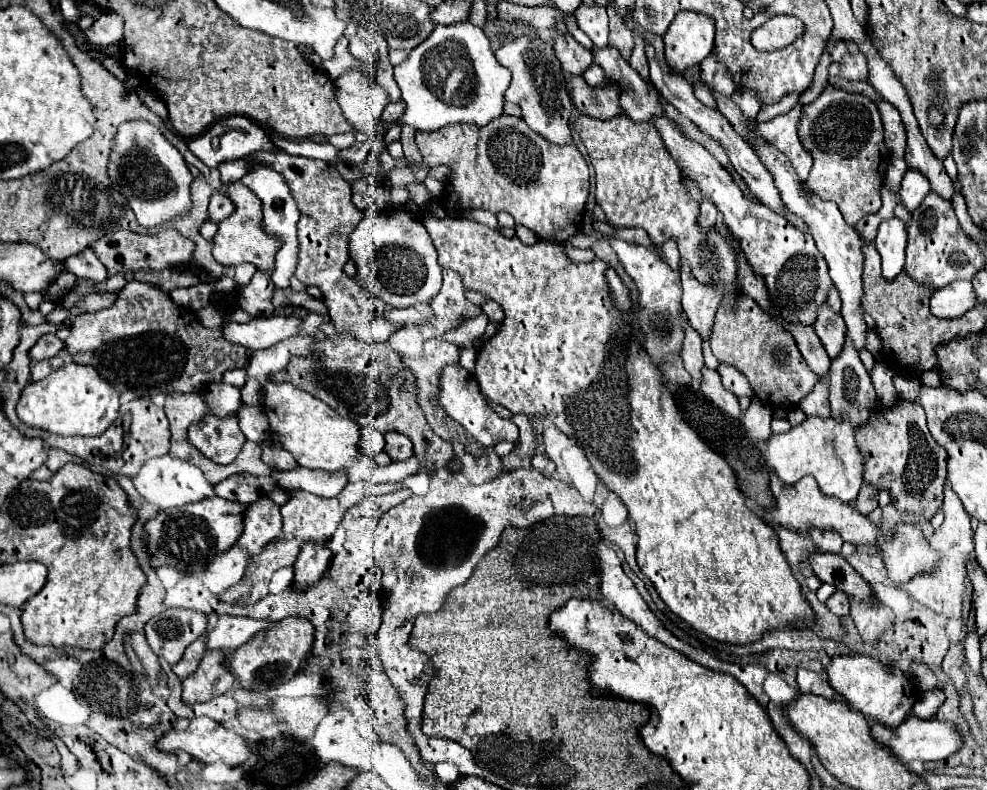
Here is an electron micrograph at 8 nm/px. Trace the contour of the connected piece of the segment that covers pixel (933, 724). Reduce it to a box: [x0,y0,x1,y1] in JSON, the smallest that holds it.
[870,716,962,762]

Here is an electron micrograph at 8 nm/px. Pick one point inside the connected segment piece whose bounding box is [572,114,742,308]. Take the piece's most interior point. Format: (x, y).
(638, 184)

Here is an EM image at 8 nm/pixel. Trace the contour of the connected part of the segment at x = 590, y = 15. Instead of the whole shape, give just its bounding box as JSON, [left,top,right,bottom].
[574,4,608,48]

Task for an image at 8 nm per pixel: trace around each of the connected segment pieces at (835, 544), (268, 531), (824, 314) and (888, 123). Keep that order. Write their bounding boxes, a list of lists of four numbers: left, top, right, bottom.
[[810,528,842,554],[240,498,282,566],[814,304,846,360],[876,100,906,158]]

